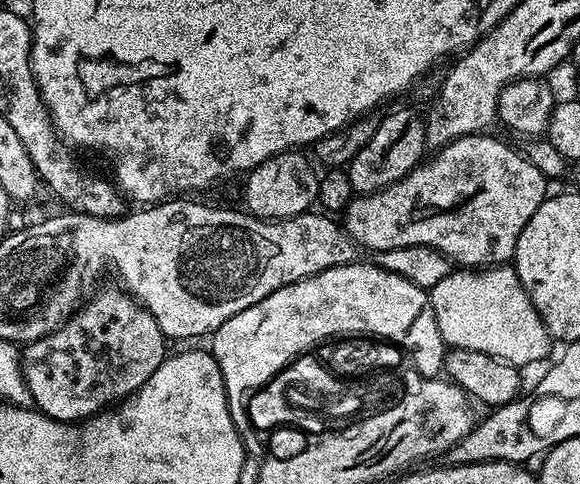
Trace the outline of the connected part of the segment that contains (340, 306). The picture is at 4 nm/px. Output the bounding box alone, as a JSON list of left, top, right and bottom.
[210,260,446,434]

